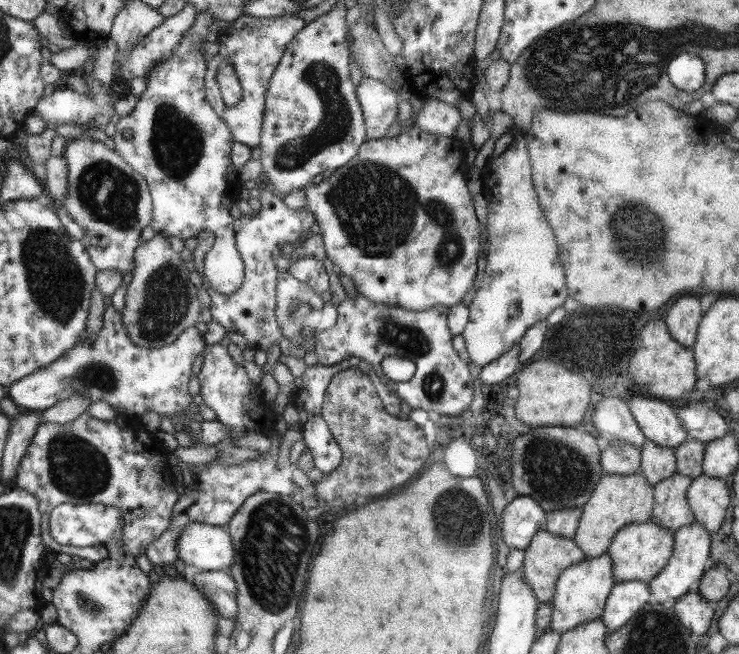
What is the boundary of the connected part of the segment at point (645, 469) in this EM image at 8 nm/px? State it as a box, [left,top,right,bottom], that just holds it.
[640,438,677,484]

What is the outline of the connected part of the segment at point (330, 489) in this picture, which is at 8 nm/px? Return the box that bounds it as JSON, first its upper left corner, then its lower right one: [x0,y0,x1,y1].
[311,369,429,508]

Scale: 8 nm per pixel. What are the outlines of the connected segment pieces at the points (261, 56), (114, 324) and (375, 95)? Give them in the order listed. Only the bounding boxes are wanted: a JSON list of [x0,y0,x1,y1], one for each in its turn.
[[203,15,305,148],[8,305,206,419],[355,75,395,140]]

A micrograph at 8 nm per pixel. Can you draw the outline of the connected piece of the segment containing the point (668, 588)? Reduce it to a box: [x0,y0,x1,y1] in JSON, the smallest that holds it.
[647,522,711,603]

